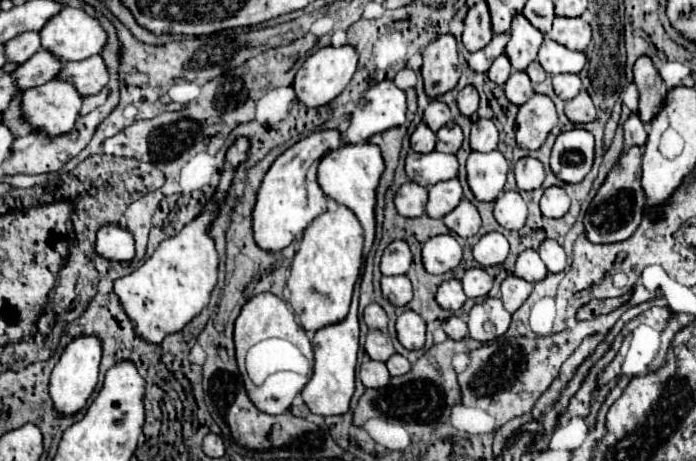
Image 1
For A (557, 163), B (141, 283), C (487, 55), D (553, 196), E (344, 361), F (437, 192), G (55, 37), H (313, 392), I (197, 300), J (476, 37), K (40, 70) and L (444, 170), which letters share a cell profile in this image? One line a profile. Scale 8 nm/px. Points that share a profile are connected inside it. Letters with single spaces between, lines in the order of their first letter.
A
B I
C
D
E H
F
G
J
K
L

